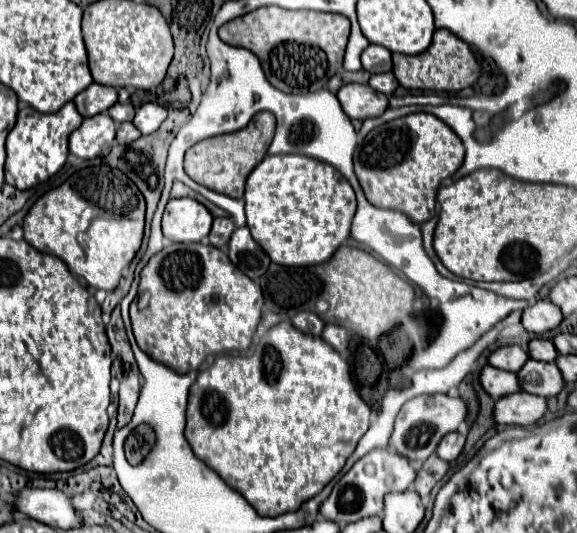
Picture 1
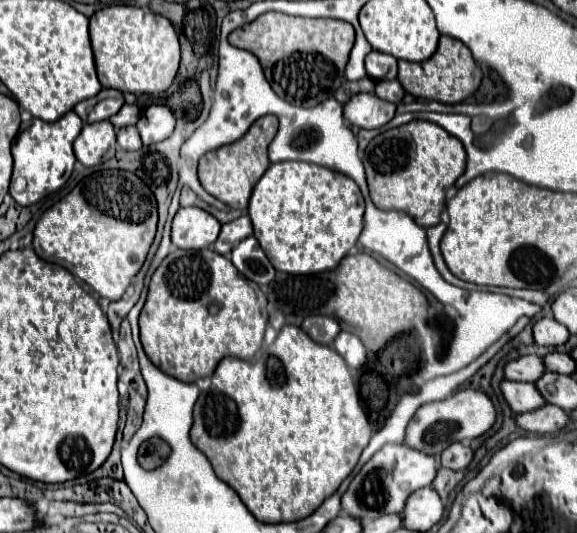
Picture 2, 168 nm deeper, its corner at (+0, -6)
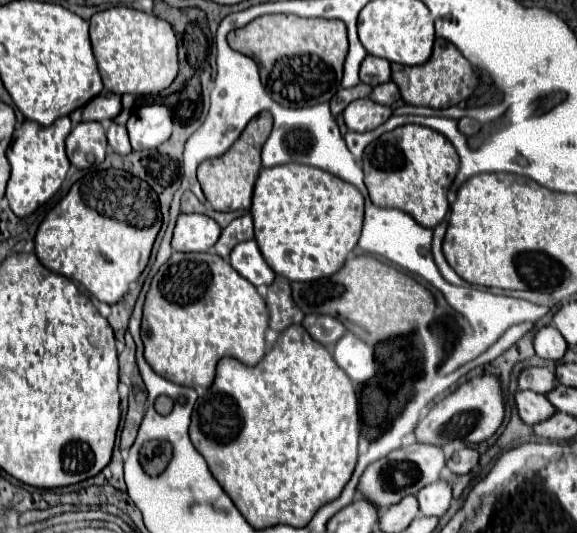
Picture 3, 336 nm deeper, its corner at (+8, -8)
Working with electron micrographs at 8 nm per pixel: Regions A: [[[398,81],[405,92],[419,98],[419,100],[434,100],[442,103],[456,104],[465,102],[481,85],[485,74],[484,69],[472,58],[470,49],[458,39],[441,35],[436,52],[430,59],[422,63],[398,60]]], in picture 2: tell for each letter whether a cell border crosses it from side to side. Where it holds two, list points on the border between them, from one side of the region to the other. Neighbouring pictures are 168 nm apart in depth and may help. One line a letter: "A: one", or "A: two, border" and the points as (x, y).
A: one

